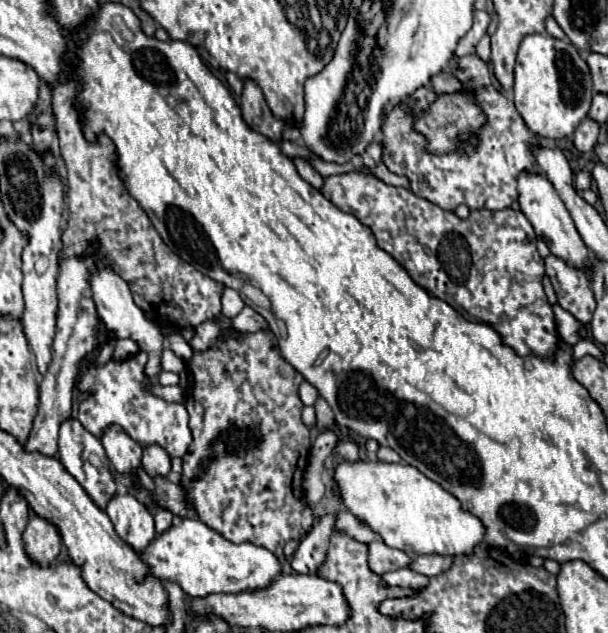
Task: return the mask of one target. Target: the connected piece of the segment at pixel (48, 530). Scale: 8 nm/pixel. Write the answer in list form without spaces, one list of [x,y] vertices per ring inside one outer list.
[[[34,515],[28,521],[28,527],[24,531],[24,545],[26,553],[40,565],[48,565],[56,559],[62,547],[62,537],[58,529],[40,515]]]

